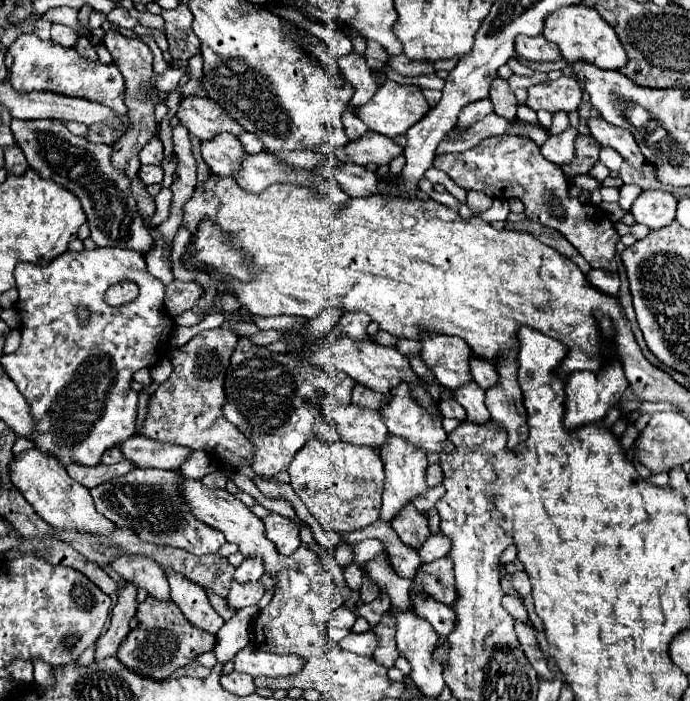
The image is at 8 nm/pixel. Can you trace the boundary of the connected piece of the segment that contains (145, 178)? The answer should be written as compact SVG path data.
M141 165L137 175L145 185L153 185L153 183L161 183L163 181L163 169L157 167L157 165Z

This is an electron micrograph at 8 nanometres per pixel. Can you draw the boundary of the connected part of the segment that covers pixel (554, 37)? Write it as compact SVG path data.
M569 5L553 11L545 17L545 27L541 35L559 47L561 57L567 63L585 61L599 69L619 69L627 61L627 53L625 49L621 49L621 43L617 41L613 27L607 21L603 21L601 15L595 13L595 9L587 5Z

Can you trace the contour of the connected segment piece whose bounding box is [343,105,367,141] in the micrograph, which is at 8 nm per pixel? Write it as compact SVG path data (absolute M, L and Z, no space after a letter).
M351 105L347 107L347 111L343 113L343 125L345 125L345 133L349 133L349 139L355 141L359 139L363 133L367 133L365 125L361 121L357 121L357 117L353 117L353 111L351 111Z

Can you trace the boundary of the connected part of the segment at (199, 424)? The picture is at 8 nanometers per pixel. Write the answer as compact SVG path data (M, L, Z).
M211 329L195 335L187 345L175 349L171 353L171 363L173 363L173 373L171 377L157 387L157 391L151 395L147 403L147 415L141 427L141 433L149 439L161 441L161 443L173 443L189 449L201 449L217 459L223 461L223 465L231 467L233 471L243 463L253 465L253 453L255 447L253 443L233 425L225 419L223 415L223 405L225 405L225 393L223 393L223 383L225 383L225 371L229 367L229 357L237 345L237 333L227 331L227 329Z

